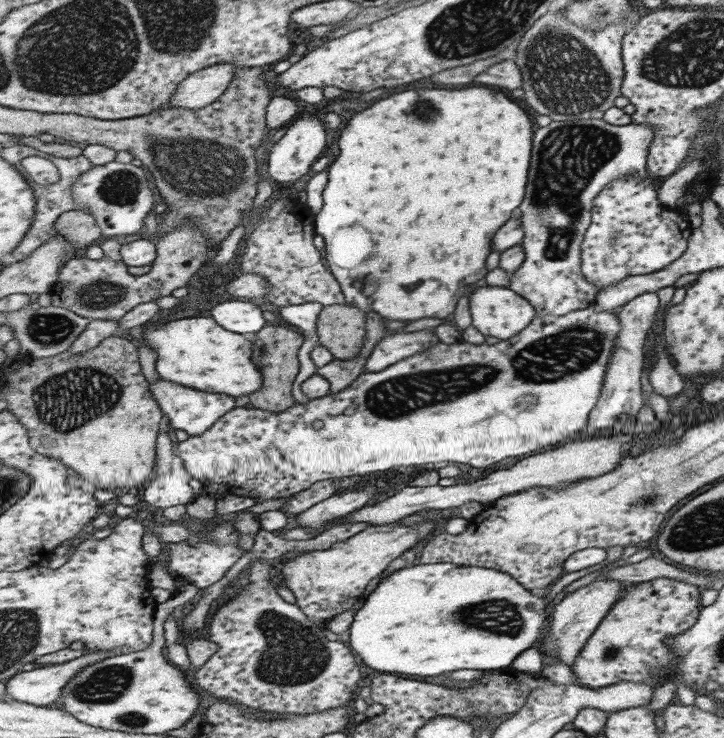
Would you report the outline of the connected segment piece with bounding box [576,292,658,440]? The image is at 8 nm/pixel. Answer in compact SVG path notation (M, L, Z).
M653 292L638 294L622 306L618 313L620 326L618 345L614 348L613 357L610 358L610 373L607 374L599 402L595 404L595 408L589 414L587 426L579 432L576 439L582 440L597 429L618 428L619 414L629 414L632 419L636 416L637 411L642 406L639 385L645 355L642 346L646 340L646 332L650 330L650 326L654 322L656 312L658 312L658 296Z

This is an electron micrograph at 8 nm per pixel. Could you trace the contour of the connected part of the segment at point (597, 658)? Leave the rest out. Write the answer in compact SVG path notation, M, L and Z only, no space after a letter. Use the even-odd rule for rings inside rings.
M655 578L649 582L633 583L625 594L619 597L619 602L610 614L603 619L583 648L572 668L576 682L600 689L620 682L652 682L656 668L664 668L671 662L672 650L667 648L665 641L669 637L682 634L693 624L699 613L699 590L691 584L683 584L675 579Z

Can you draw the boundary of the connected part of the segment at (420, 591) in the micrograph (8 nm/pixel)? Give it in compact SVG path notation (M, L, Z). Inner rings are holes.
M440 562L432 564L418 563L415 566L403 567L401 570L393 572L393 576L381 579L379 586L373 590L371 596L364 597L363 606L357 611L353 622L347 631L350 634L349 642L351 649L357 654L361 654L361 658L365 660L365 664L369 664L371 668L379 670L379 672L389 672L389 674L407 674L407 676L439 676L443 672L455 672L455 670L488 670L495 671L499 669L507 669L511 667L521 654L527 650L535 648L537 640L545 638L543 626L549 622L549 614L545 610L547 602L543 600L543 596L537 596L531 591L523 587L515 576L509 575L506 571L489 569L481 566L461 566L450 562Z

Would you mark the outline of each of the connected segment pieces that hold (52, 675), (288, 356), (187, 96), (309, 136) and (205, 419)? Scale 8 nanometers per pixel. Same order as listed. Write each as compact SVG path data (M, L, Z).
M86 651L83 656L66 663L36 666L30 671L21 671L6 681L6 693L15 701L49 706L62 698L63 690L81 669L115 655L108 651Z
M268 324L259 333L256 333L254 340L254 362L263 370L266 376L265 386L259 389L257 393L251 393L248 398L253 407L268 410L271 413L280 413L290 409L295 403L293 400L293 382L301 370L299 366L299 348L303 346L306 338L303 332L295 332L283 326L274 326Z
M233 63L213 65L190 74L176 90L167 107L197 111L214 104L231 84L240 68Z
M318 116L297 118L283 133L281 140L270 148L268 173L277 182L295 182L311 172L311 166L321 158L327 146L327 130Z
M158 378L157 383L151 383L150 389L154 397L168 417L173 430L184 430L189 436L197 436L207 432L222 416L235 408L235 397L225 393L210 393L179 386L165 382L165 379Z

